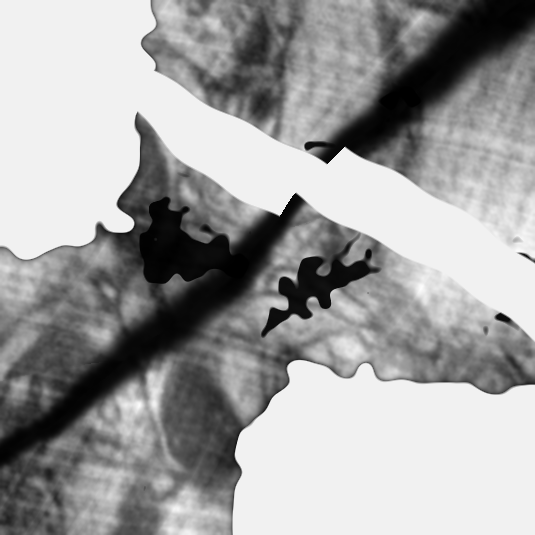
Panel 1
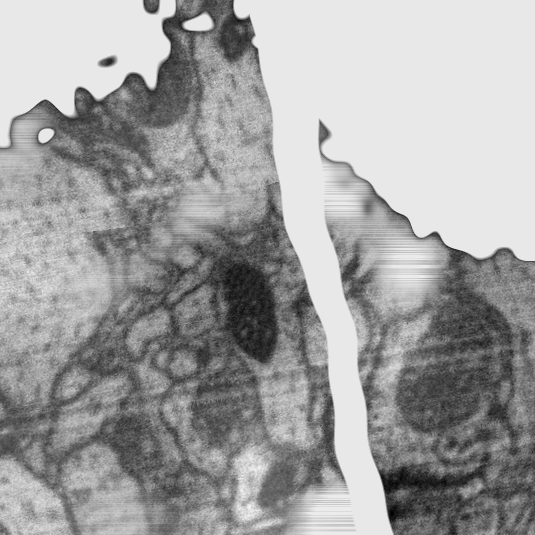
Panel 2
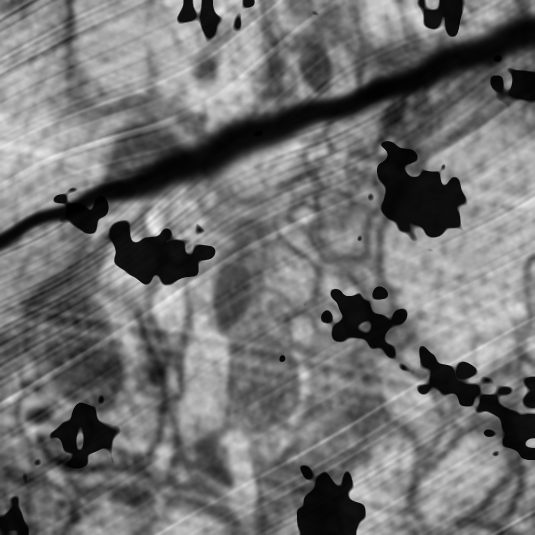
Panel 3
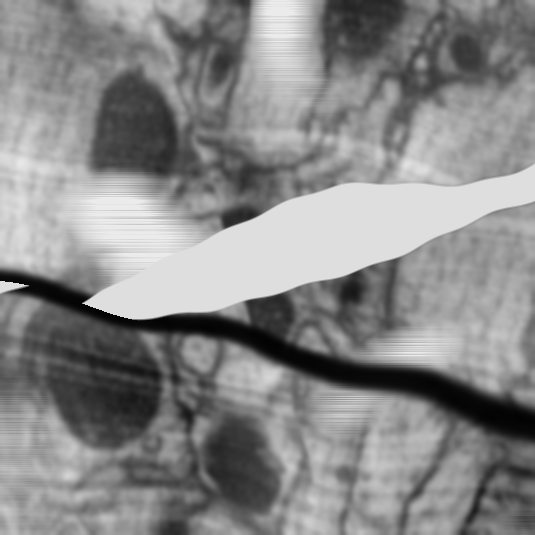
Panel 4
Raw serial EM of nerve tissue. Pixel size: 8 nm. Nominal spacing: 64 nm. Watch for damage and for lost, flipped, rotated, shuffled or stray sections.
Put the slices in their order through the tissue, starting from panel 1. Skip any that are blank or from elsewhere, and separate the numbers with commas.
1, 4, 2, 3

